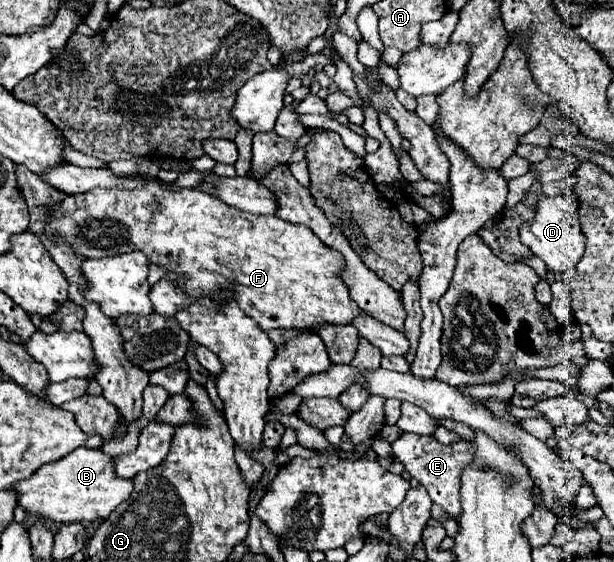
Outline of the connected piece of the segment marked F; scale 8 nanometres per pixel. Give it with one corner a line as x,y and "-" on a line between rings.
145,174
145,186
139,188
139,190
131,190
131,192
125,192
125,190
101,190
101,188
95,188
91,192
85,192
85,194
75,194
75,196
67,196
59,208
55,208
55,212
49,214
49,224
47,224
47,234
59,234
65,242
71,244
71,248
85,256
85,258
105,258
105,256
115,256
115,254
125,254
125,252
133,252
133,250
139,250
143,252
151,264
161,264
165,268
169,268
169,272
175,272
175,274
181,274
181,286
183,290
187,290
191,294
191,300
199,302
199,304
205,304
205,306
211,306
211,296
213,292
219,292
221,286
227,286
233,290
233,296
239,304
239,308
251,316
261,330
273,330
273,328
299,328
299,330
317,330
319,326
323,324
351,324
355,320
355,316
361,314
361,308
351,300
349,296
349,288
347,284
343,282
341,278
341,272
345,268
345,258
341,252
325,246
307,226
297,226
297,224
291,224
291,222
283,222
281,218
277,216
255,216
255,214
249,214
249,212
243,212
239,208
231,208
227,204
223,204
219,198
211,196
211,194
205,194
197,188
183,188
179,192
171,192
167,190
169,184
161,182
159,178
151,178

